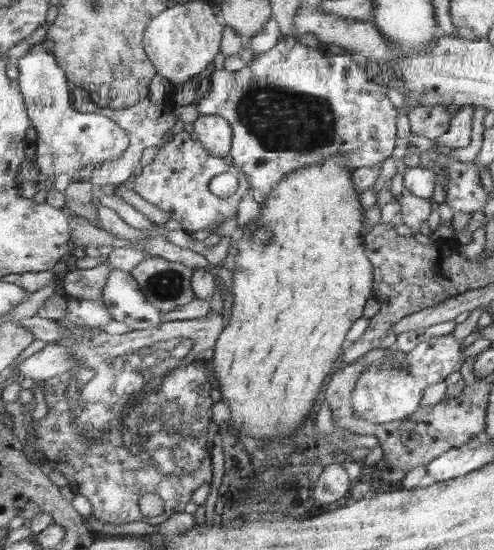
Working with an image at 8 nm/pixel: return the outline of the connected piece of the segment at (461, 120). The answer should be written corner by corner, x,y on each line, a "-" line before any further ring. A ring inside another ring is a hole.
475,106
461,107
459,112
452,116
450,129
441,137
435,139
437,147
465,149
471,144
473,136
473,111

